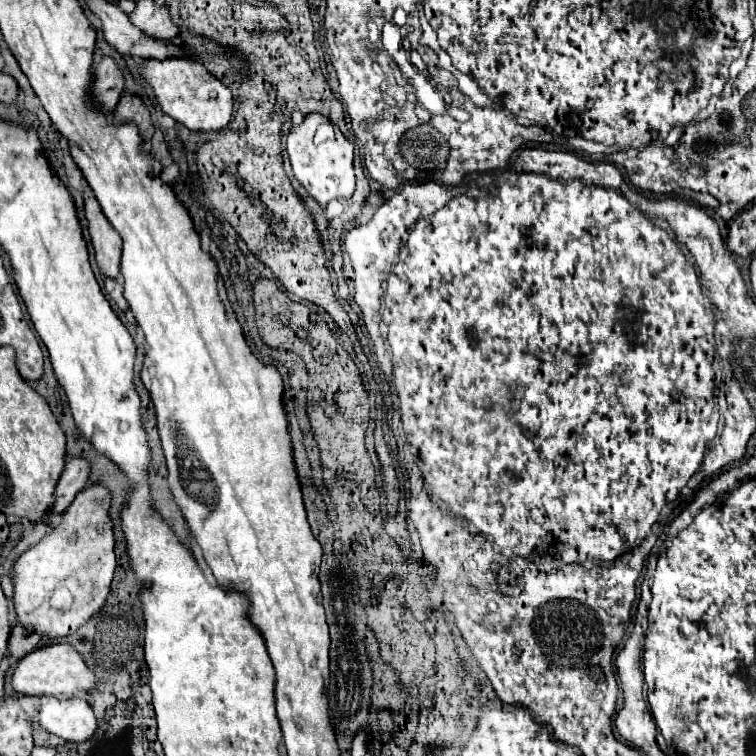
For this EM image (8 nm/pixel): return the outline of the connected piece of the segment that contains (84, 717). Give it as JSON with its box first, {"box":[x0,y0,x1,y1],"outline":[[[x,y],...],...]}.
{"box":[36,698,96,742],"outline":[[[40,698],[36,722],[50,734],[66,742],[82,742],[94,734],[96,716],[82,698]]]}

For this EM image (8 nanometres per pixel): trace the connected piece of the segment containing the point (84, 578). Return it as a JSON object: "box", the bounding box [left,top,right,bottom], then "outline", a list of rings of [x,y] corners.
{"box":[12,486,116,640],"outline":[[[104,486],[82,490],[58,518],[60,524],[16,560],[12,602],[24,630],[36,632],[44,640],[70,636],[104,606],[116,568],[114,532],[108,508],[110,492]]]}

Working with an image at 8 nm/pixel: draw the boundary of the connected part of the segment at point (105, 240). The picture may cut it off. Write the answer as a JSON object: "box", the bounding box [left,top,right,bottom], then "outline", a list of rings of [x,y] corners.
{"box":[84,184,122,278],"outline":[[[84,184],[84,208],[86,208],[86,220],[88,220],[88,232],[90,240],[96,252],[96,262],[102,270],[102,274],[116,278],[120,274],[120,252],[122,252],[122,240],[118,232],[114,232],[112,224],[106,220],[106,216],[100,210],[100,204],[94,196],[94,192]]]}

